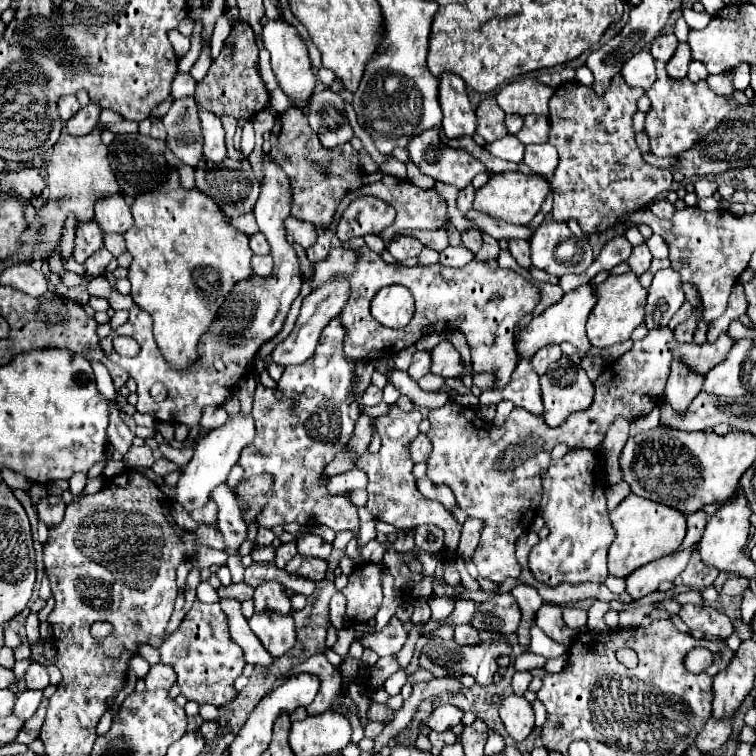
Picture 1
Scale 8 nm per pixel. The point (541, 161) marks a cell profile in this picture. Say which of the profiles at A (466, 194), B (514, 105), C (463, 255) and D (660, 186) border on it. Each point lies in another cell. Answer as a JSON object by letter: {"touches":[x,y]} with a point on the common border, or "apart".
{"A":"apart","B":"apart","C":"apart","D":{"touches":[557,156]}}

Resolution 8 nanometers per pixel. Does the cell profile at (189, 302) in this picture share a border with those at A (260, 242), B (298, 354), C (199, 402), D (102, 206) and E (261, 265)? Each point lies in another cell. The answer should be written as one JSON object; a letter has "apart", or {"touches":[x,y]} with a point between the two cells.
{"A":{"touches":[249,245]},"B":"apart","C":{"touches":[200,338]},"D":{"touches":[132,219]},"E":{"touches":[250,264]}}

